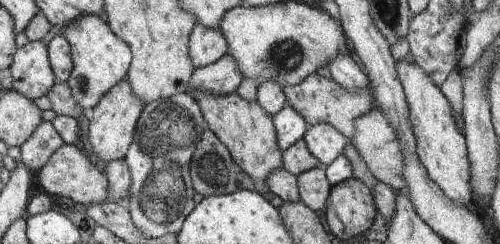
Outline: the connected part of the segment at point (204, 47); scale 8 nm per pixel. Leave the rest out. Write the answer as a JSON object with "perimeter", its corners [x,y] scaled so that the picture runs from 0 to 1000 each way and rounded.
{"perimeter":[[[392,98],[380,148],[380,230],[388,279],[408,275],[456,221],[456,180],[438,115]]]}

